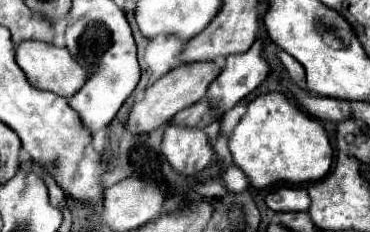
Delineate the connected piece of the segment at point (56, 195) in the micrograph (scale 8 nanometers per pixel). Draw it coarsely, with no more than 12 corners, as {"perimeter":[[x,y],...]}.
{"perimeter":[[45,175],[51,205],[63,207],[65,193],[51,175]]}

